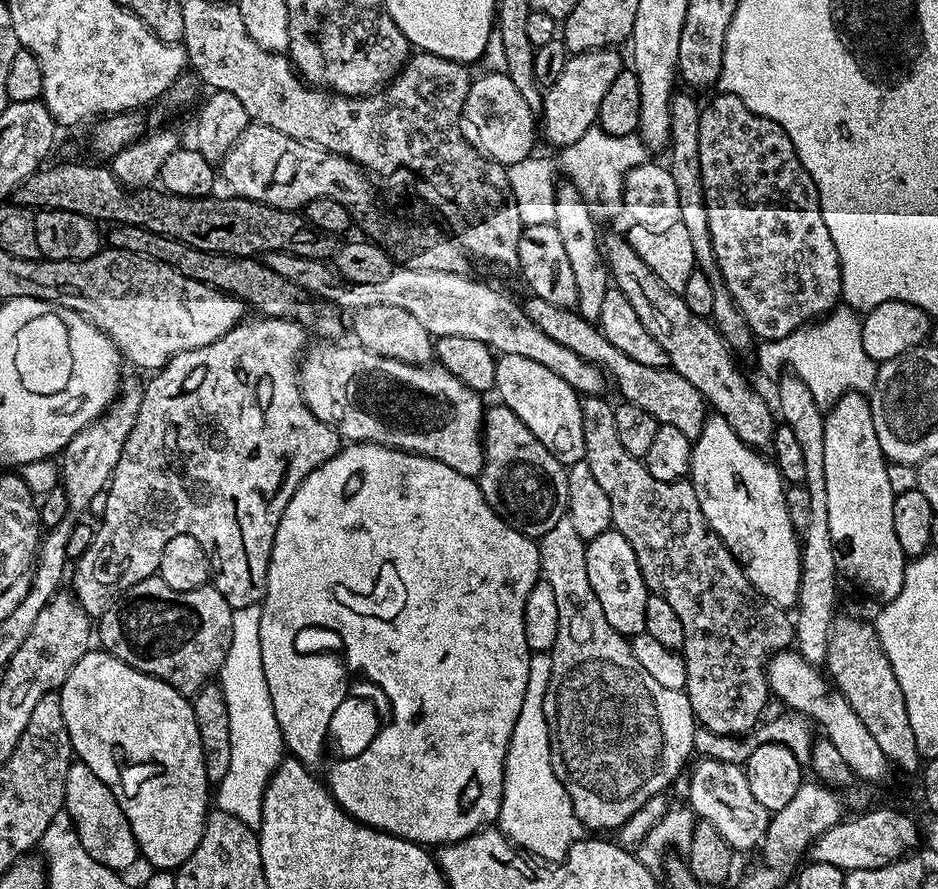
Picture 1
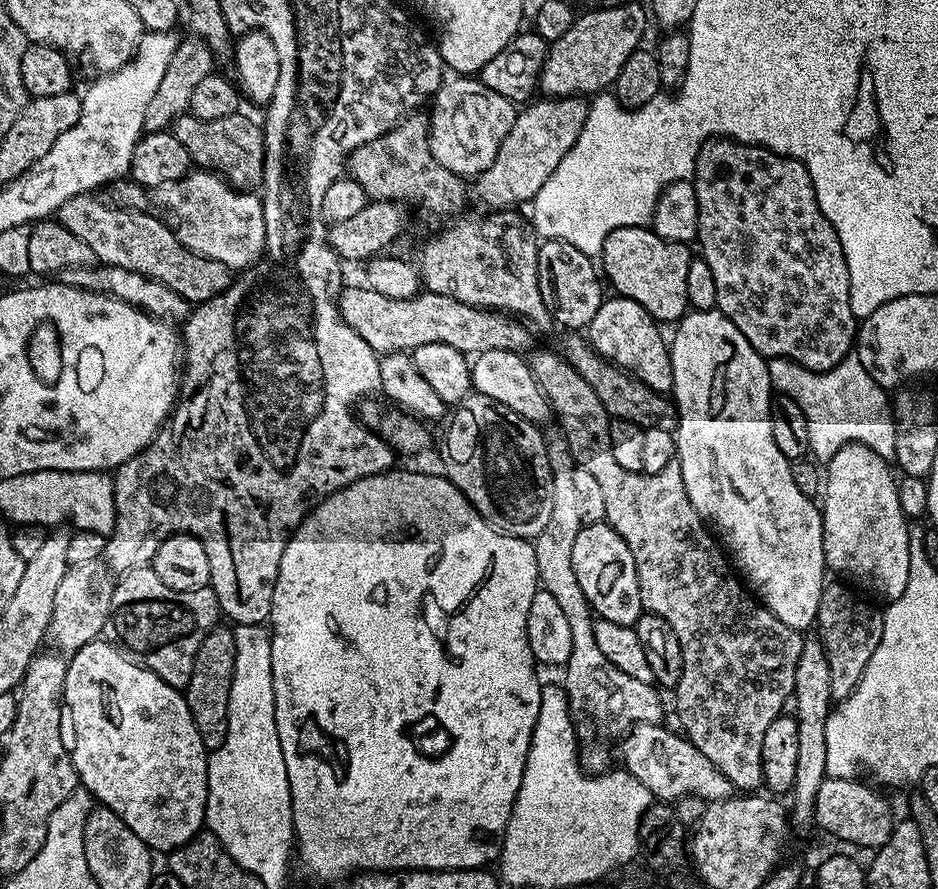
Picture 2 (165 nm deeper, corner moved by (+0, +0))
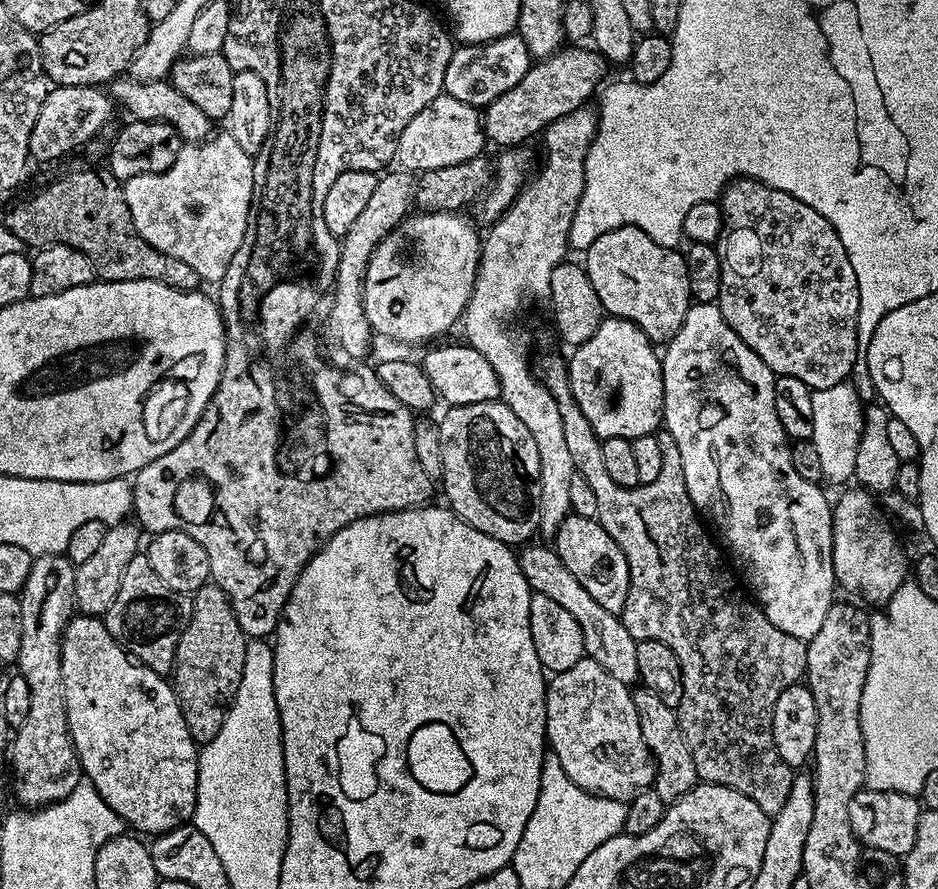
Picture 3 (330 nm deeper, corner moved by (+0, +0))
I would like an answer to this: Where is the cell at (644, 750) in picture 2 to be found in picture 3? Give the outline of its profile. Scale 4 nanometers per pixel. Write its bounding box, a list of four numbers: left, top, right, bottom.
[544,658,656,802]

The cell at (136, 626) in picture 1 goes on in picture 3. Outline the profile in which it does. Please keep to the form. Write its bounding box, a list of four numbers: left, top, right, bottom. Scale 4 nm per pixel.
[102,554,192,677]

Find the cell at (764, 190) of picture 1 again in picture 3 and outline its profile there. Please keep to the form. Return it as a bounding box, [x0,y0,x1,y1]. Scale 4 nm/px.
[715,178,862,391]

